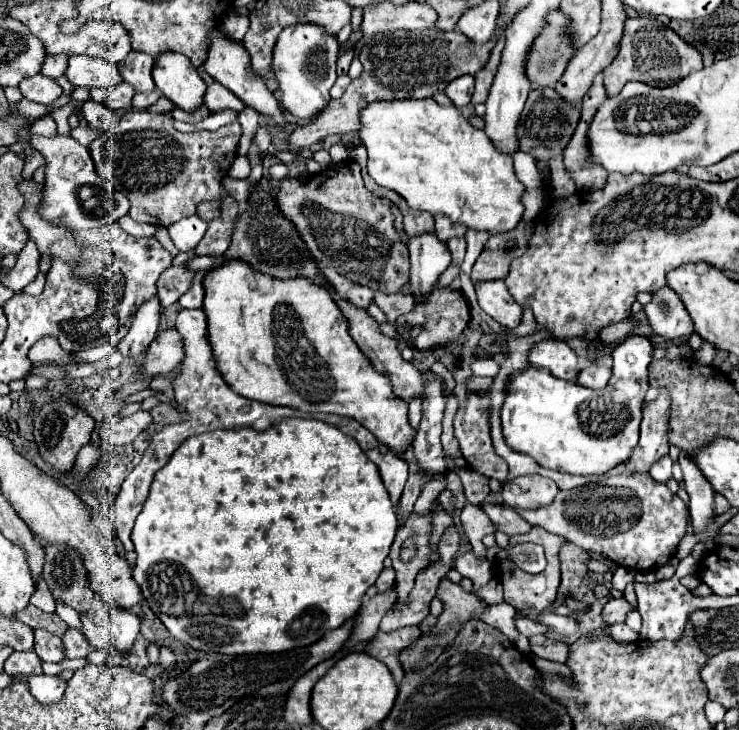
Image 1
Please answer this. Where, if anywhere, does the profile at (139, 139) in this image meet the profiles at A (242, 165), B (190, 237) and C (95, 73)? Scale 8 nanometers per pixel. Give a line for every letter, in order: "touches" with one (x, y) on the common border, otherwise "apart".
A: touches (231, 164)
B: touches (179, 219)
C: apart

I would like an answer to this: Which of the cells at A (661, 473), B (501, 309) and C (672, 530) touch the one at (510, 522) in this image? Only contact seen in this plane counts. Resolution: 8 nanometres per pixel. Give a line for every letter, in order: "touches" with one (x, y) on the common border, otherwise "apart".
A: apart
B: apart
C: touches (523, 518)

